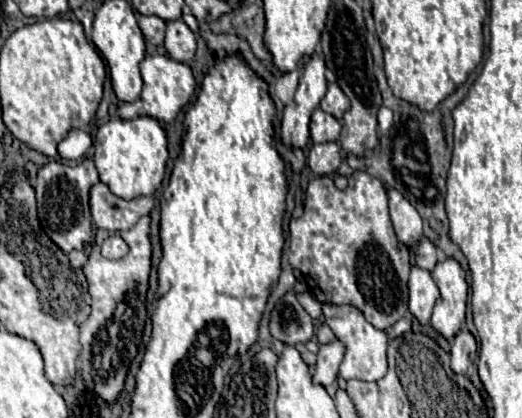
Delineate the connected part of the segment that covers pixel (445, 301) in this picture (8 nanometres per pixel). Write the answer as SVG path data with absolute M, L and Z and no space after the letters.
M453 258L437 262L433 268L433 278L441 290L441 298L435 302L431 316L431 326L451 340L465 322L465 302L467 302L467 282L465 270Z

